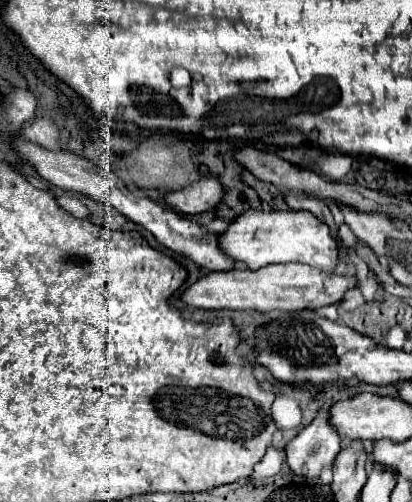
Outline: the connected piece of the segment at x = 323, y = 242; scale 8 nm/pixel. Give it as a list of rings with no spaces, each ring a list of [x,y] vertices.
[[[245,211],[219,235],[219,247],[249,269],[261,269],[273,263],[305,263],[321,271],[333,271],[339,255],[329,227],[311,213],[297,211]]]

